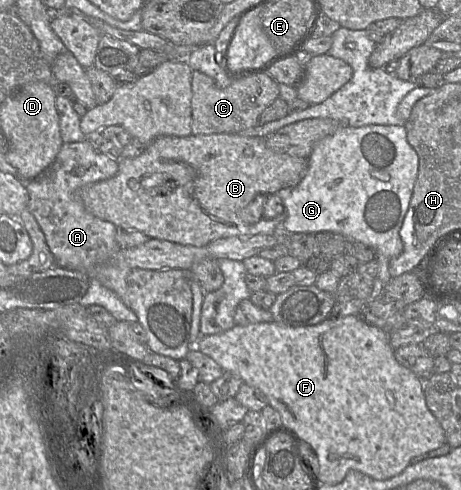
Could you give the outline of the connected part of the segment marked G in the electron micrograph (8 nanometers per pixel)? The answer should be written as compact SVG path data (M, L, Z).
M367 125L367 126L362 126L362 127L352 127L352 126L342 126L340 127L335 133L333 133L332 135L326 136L323 139L321 139L320 141L318 141L313 149L312 152L310 154L310 156L308 157L308 170L305 174L305 176L303 177L303 179L293 188L293 190L291 190L291 194L286 196L284 194L281 194L281 192L275 196L275 197L265 197L266 199L279 199L279 203L280 205L282 205L283 210L287 209L287 216L285 218L285 220L282 223L282 229L280 231L284 231L285 233L319 233L319 232L333 232L333 233L338 233L343 235L344 237L348 238L349 240L352 241L356 241L356 242L360 242L363 243L367 246L369 246L370 248L372 248L375 251L375 259L379 265L379 272L378 272L378 279L383 282L383 284L387 284L390 280L391 280L391 275L389 273L389 263L392 259L396 258L397 256L399 256L402 251L403 251L403 242L401 240L401 237L399 235L399 231L401 229L401 226L403 224L403 220L404 217L407 213L407 210L409 208L409 204L410 204L410 200L413 194L413 188L417 179L417 175L418 175L418 169L419 169L419 157L417 152L413 149L413 147L409 144L408 140L407 140L407 132L406 129L404 127L404 125Z

